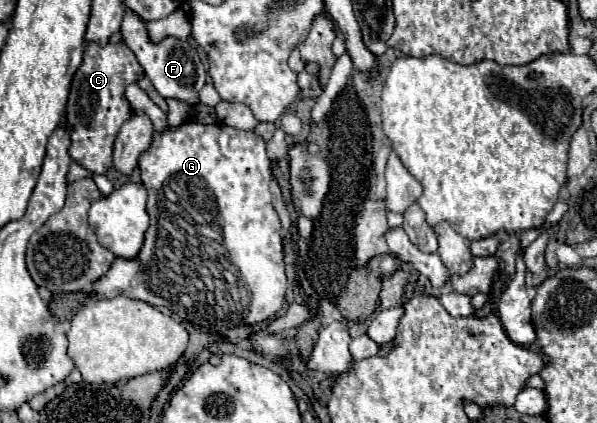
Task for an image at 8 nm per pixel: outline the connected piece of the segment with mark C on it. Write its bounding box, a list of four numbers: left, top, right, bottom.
[66,41,142,175]

